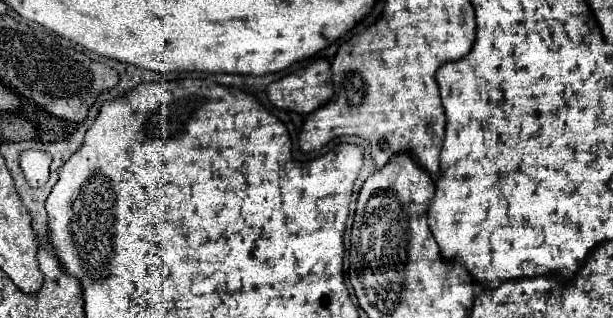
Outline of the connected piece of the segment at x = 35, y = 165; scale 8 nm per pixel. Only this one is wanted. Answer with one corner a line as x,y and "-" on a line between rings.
25,150
19,156
19,166
31,188
43,188
49,180
51,154
41,152
41,150

